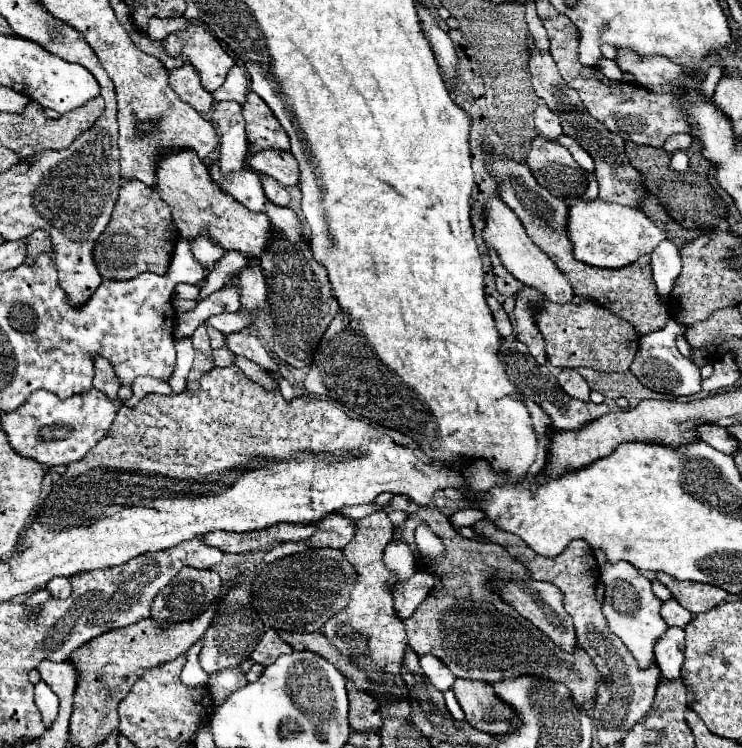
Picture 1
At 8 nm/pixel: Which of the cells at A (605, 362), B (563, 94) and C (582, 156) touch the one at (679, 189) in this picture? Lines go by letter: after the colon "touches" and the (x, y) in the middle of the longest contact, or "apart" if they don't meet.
A: apart
B: touches (635, 167)
C: apart

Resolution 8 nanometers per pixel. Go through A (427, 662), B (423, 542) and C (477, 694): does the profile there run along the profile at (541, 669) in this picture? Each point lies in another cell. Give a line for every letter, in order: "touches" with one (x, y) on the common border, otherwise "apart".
A: touches (442, 662)
B: touches (437, 535)
C: touches (474, 679)

